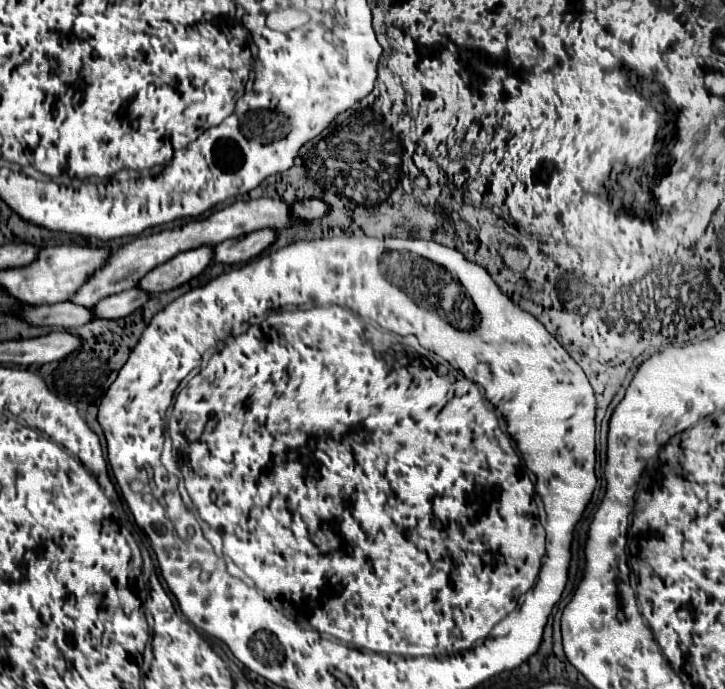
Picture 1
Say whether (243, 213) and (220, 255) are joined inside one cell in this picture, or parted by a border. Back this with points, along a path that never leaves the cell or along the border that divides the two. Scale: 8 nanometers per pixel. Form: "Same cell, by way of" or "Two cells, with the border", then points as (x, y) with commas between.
Two cells, with the border (214, 246), (221, 244), (223, 241), (258, 231), (259, 229), (271, 228), (276, 229), (278, 232)

